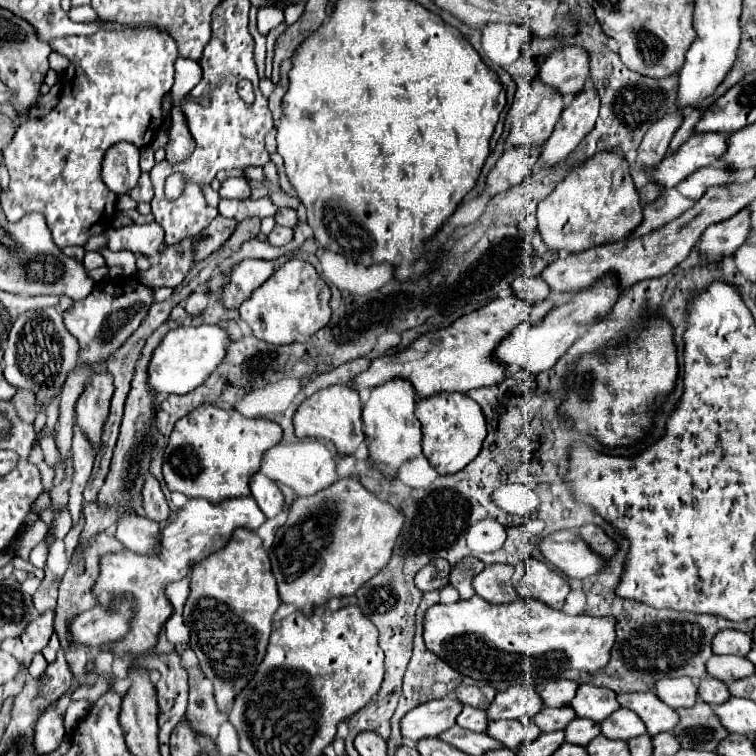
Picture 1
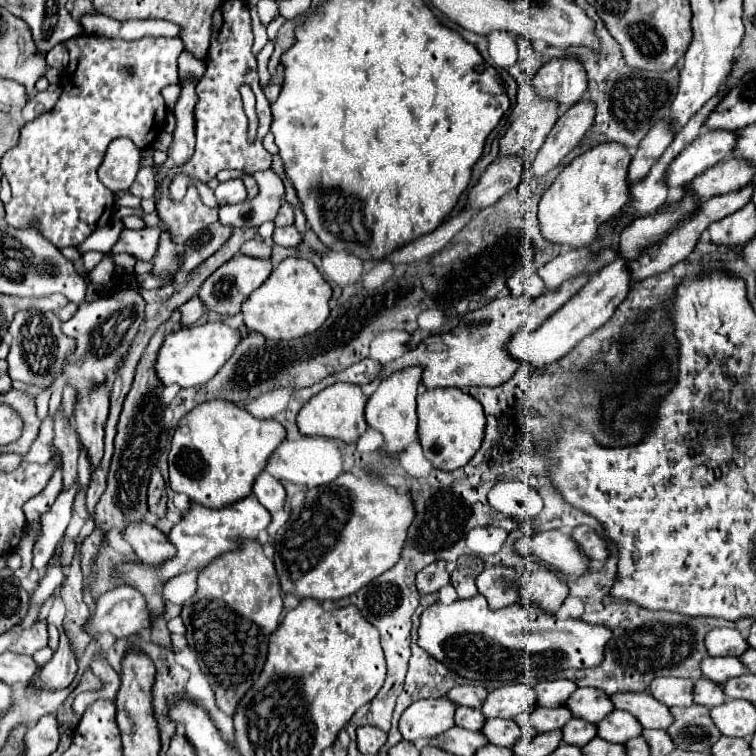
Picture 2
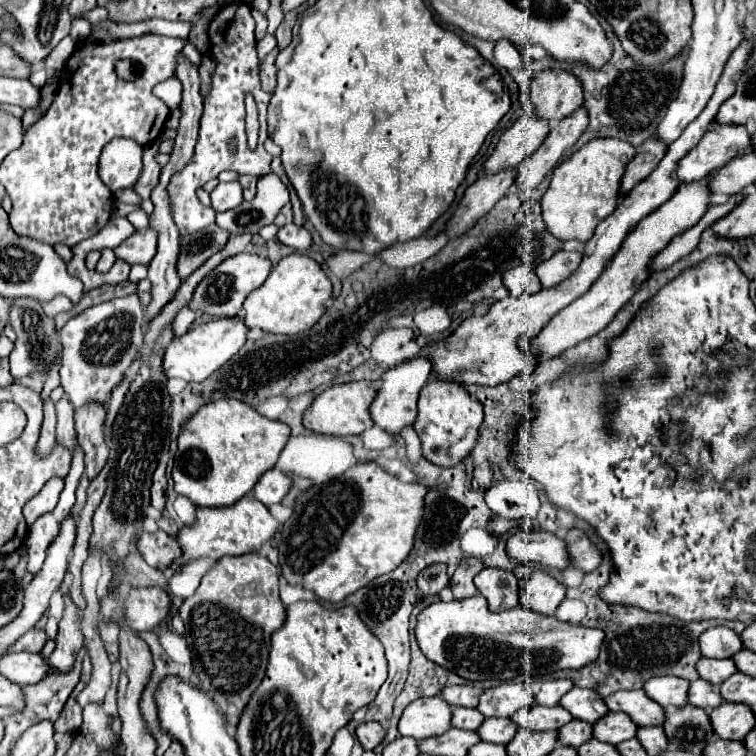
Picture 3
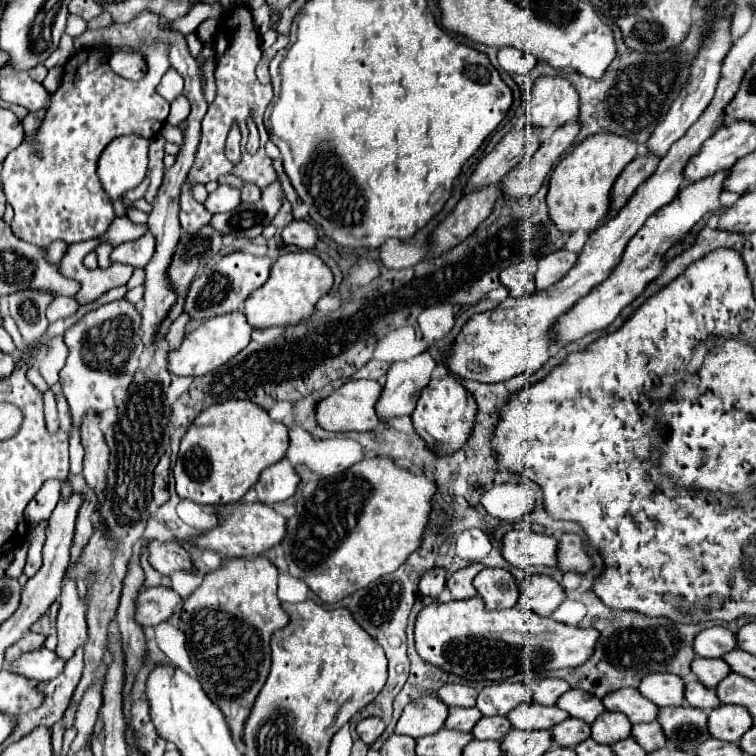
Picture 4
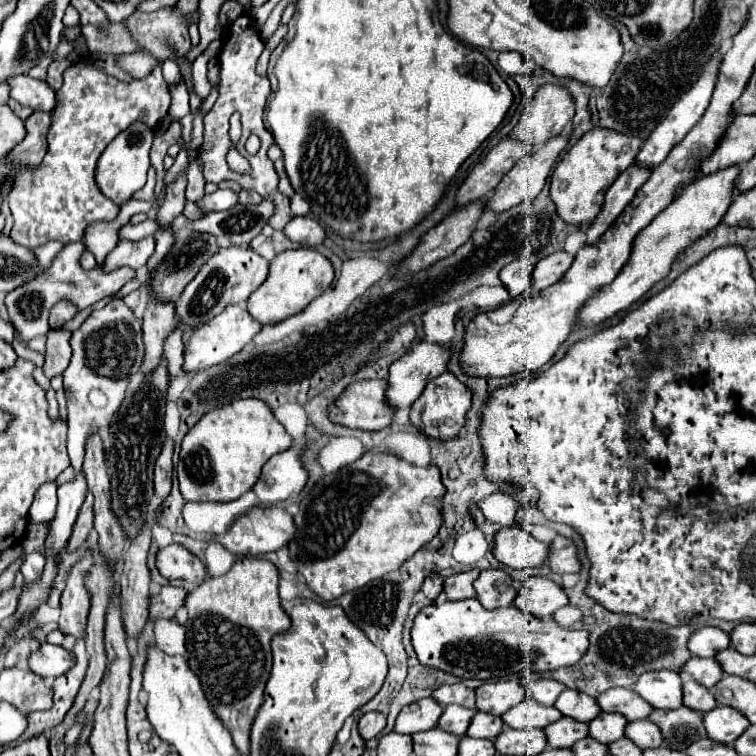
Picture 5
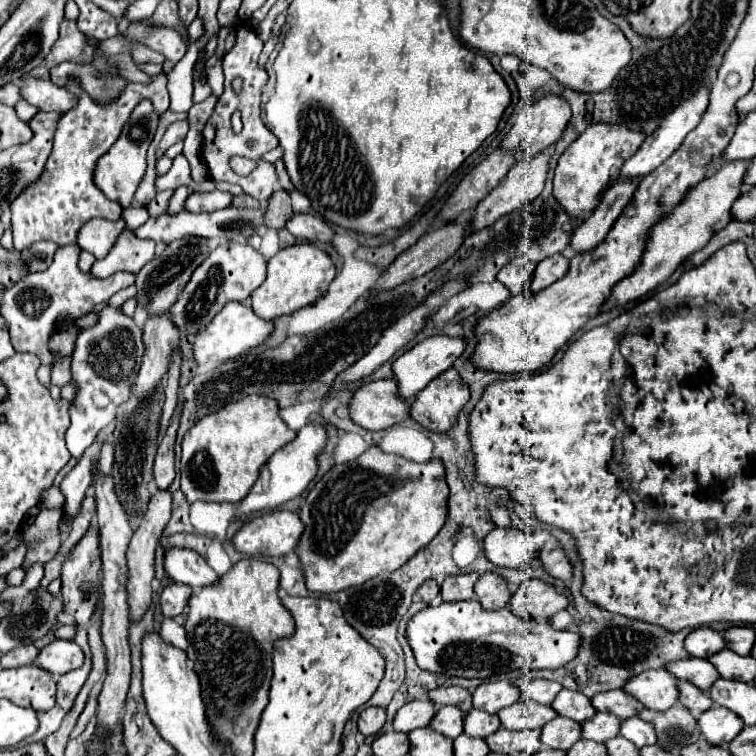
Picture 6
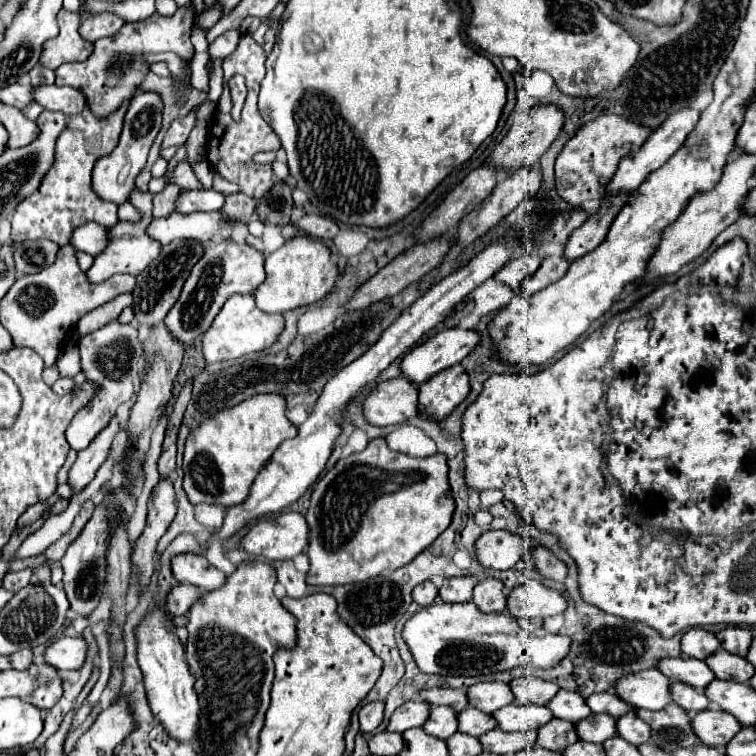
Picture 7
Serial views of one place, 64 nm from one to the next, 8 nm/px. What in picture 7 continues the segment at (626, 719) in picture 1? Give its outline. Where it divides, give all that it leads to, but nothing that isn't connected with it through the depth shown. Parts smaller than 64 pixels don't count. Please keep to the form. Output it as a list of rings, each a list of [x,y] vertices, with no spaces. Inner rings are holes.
[[[592,714],[590,718],[584,718],[576,724],[580,740],[602,744],[604,740],[616,736],[616,718],[610,714]]]

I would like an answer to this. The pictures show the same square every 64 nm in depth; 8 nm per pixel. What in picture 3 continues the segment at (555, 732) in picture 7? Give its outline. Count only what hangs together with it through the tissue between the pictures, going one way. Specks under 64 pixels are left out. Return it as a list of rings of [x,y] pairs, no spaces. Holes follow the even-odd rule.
[[[570,720],[566,726],[562,726],[558,730],[558,740],[564,746],[578,748],[584,742],[588,742],[590,738],[592,738],[592,726],[582,722],[582,720]]]

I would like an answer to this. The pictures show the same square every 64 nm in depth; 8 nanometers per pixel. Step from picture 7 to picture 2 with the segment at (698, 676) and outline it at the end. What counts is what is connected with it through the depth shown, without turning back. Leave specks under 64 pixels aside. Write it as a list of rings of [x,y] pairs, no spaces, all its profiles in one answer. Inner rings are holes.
[[[706,656],[702,660],[702,672],[708,680],[718,682],[718,684],[726,684],[730,678],[746,674],[748,668],[736,656],[720,656],[720,658]]]

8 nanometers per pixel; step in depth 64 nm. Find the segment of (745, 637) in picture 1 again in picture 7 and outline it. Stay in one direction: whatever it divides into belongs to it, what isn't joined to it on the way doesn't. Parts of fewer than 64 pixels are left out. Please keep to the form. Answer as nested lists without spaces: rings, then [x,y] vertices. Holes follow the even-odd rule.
[[[704,628],[688,630],[682,638],[682,652],[686,656],[698,658],[698,660],[708,658],[704,654],[714,654],[718,648],[720,648],[720,642],[718,642],[716,634],[710,630],[704,630]]]

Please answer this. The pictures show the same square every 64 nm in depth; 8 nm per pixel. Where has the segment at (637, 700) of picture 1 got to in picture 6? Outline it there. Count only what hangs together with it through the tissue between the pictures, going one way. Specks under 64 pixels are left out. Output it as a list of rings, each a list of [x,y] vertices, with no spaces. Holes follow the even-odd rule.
[[[610,690],[610,692],[596,694],[592,698],[592,704],[598,712],[612,712],[620,720],[632,718],[644,708],[640,702],[634,700],[634,696],[630,698],[630,694],[624,694],[624,690]]]

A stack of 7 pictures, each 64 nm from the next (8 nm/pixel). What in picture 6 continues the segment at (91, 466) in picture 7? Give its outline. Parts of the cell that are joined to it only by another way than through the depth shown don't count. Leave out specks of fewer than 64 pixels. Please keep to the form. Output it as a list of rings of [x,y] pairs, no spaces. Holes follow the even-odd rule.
[[[96,440],[90,450],[86,450],[86,454],[82,456],[82,462],[78,462],[72,472],[62,480],[60,484],[60,490],[64,494],[64,518],[70,522],[78,510],[80,510],[80,502],[84,500],[84,494],[90,486],[90,464],[98,460],[98,454],[100,454],[100,448],[102,448],[102,440]]]

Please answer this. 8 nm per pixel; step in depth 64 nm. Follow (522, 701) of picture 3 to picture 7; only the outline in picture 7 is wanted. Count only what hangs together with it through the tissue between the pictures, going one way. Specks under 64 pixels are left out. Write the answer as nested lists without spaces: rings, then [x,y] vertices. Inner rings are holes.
[[[480,682],[470,686],[468,694],[470,694],[470,706],[486,714],[494,714],[496,710],[516,700],[506,682]]]

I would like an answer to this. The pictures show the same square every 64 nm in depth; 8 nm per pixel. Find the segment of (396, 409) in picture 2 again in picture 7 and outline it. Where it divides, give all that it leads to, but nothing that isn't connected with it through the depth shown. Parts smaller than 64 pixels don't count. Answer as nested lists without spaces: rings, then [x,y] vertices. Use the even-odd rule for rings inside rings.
[[[442,330],[404,354],[400,362],[400,372],[406,380],[420,386],[428,382],[434,374],[458,364],[478,344],[478,340],[480,338],[474,330]]]

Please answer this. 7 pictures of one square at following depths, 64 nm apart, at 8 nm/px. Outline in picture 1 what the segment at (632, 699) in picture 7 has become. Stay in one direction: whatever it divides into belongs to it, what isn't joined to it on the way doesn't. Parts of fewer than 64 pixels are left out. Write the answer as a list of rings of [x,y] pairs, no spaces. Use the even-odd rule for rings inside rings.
[[[664,678],[656,684],[656,696],[670,708],[678,710],[696,704],[698,688],[692,678]]]

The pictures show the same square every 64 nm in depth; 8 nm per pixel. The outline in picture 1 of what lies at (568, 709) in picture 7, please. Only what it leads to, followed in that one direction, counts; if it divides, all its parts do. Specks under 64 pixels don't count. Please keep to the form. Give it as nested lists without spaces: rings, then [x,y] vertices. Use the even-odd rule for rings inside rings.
[[[582,684],[570,706],[576,710],[580,718],[590,718],[596,722],[602,722],[604,718],[608,718],[612,712],[620,708],[614,690],[592,686],[592,684]]]

